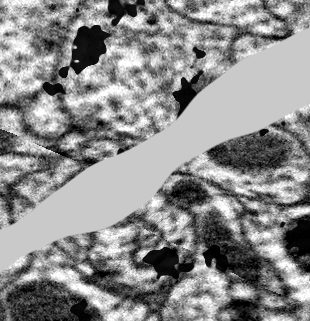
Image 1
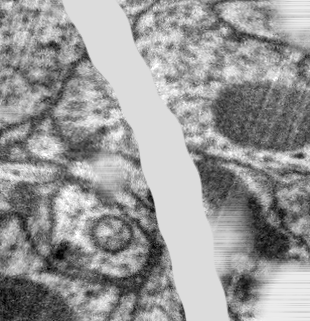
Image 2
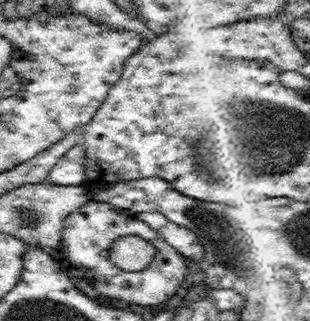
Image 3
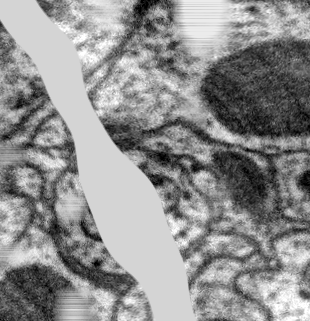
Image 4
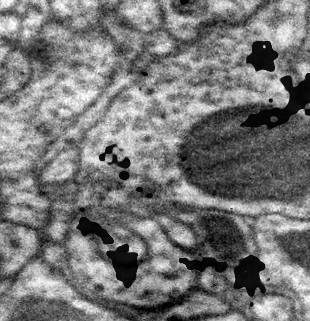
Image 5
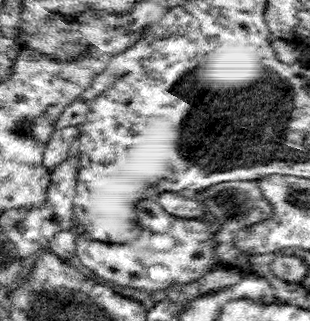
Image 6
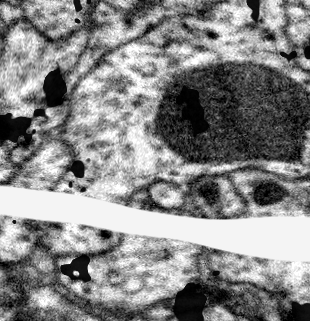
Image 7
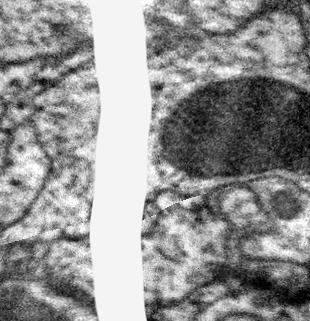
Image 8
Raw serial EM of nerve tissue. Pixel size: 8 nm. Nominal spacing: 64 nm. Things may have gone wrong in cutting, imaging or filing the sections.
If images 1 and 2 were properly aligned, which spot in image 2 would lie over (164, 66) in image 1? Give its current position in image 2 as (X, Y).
(213, 76)

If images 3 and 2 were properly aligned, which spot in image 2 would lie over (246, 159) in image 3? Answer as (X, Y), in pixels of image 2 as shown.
(270, 136)

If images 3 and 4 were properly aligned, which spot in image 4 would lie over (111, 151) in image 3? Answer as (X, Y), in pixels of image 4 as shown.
(128, 99)

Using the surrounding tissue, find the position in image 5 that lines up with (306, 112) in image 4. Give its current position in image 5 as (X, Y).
(290, 178)

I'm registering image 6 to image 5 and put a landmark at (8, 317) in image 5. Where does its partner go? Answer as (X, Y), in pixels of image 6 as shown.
(24, 302)

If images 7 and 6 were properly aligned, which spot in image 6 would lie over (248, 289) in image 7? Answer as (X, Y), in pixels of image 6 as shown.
(285, 256)

